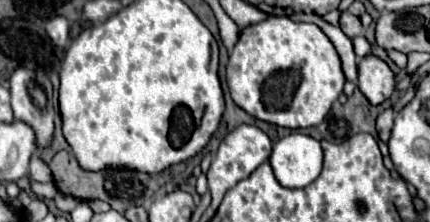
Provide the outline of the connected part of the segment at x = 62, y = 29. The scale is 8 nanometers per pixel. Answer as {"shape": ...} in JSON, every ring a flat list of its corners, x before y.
{"shape":[[63,16,51,18,51,20,47,22,45,30,47,30,49,38,51,38,57,46,61,46,61,48,67,46,67,42,69,42,69,22,67,22,67,18,63,18]]}

